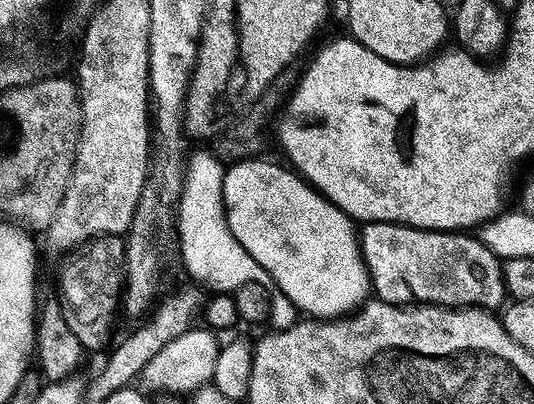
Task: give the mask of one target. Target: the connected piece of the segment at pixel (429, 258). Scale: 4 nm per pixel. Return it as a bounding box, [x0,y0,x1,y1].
[359,222,506,311]

